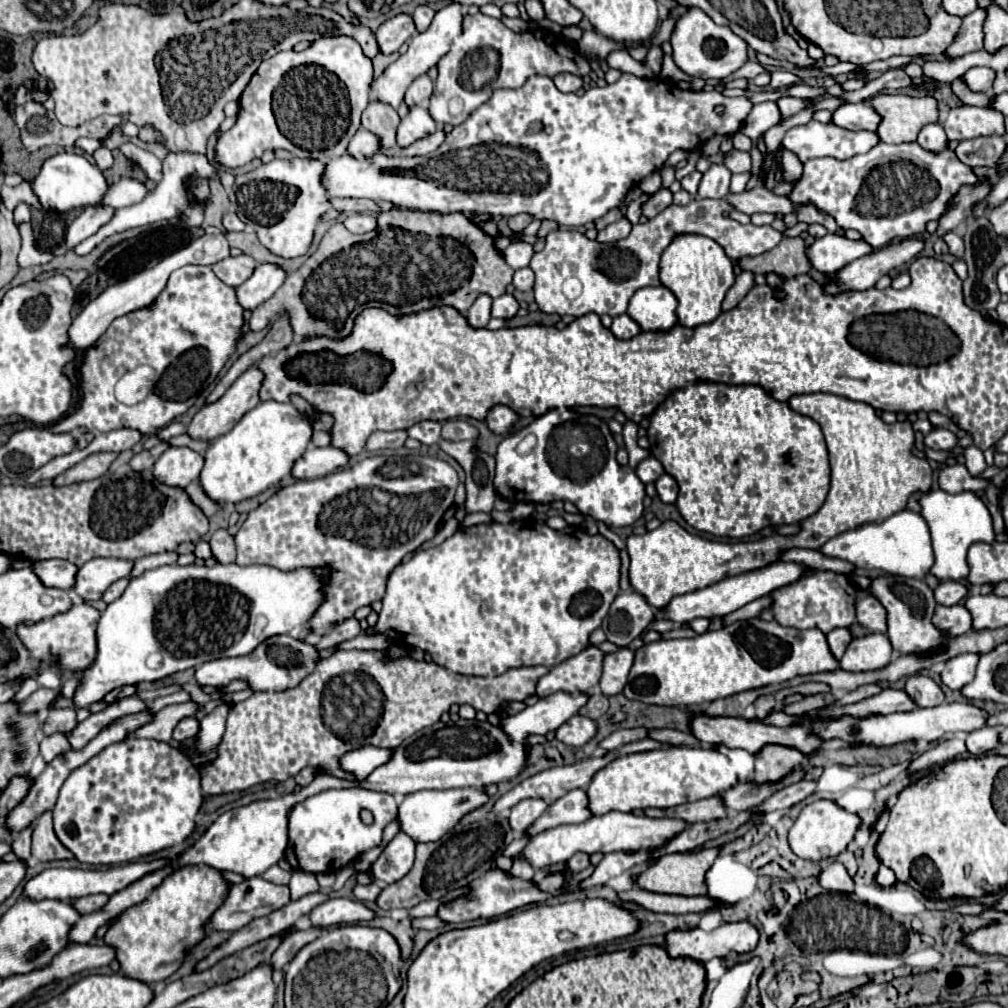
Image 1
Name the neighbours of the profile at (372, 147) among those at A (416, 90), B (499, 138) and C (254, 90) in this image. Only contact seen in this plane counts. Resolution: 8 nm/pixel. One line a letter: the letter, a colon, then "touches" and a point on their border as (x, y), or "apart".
A: apart
B: touches (363, 158)
C: touches (351, 138)

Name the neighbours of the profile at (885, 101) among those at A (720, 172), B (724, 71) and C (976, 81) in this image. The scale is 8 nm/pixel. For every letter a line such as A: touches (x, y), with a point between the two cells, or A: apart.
A: apart
B: apart
C: apart

